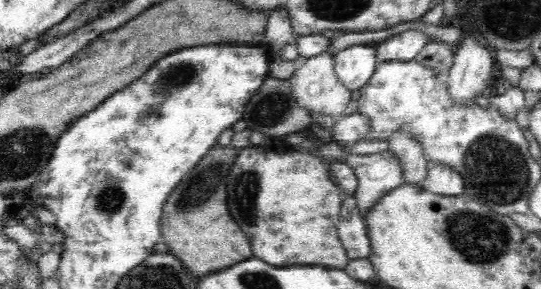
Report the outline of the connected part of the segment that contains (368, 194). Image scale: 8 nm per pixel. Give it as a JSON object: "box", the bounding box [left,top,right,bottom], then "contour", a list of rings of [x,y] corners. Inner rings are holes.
{"box":[320,141,405,217],"contour":[[[329,141],[328,143],[325,142],[320,146],[320,152],[322,152],[322,156],[324,156],[324,158],[342,160],[353,169],[358,180],[358,187],[353,195],[356,198],[357,205],[359,205],[359,212],[362,217],[378,203],[379,199],[382,199],[385,195],[387,195],[387,192],[393,191],[394,188],[405,183],[402,164],[389,148],[387,148],[387,150],[383,150],[383,152],[372,155],[347,155],[347,153],[345,153],[345,151],[337,145],[337,143]]]}

